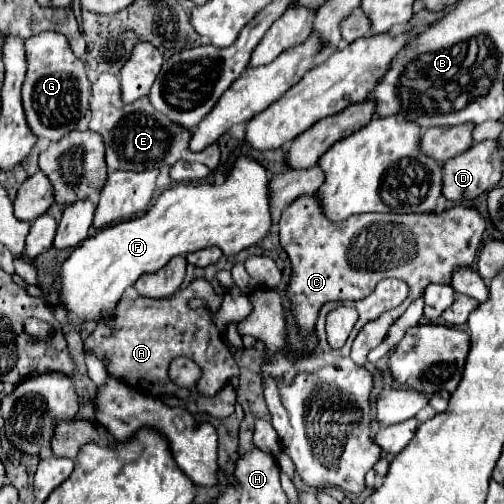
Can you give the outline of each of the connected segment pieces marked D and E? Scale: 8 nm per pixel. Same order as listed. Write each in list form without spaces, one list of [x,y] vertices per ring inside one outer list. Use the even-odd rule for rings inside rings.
[[[483,141],[475,143],[471,149],[465,153],[449,159],[443,163],[443,197],[449,201],[461,201],[461,199],[475,199],[487,189],[493,189],[497,181],[501,179],[501,161],[503,153],[499,153],[495,141]]]
[[[101,73],[99,79],[91,85],[89,129],[103,137],[107,167],[117,171],[159,169],[163,165],[171,167],[177,161],[205,163],[209,169],[215,171],[221,161],[221,151],[217,145],[211,145],[201,153],[191,153],[187,149],[187,141],[191,133],[187,133],[185,129],[179,129],[179,125],[171,125],[171,121],[167,121],[161,113],[155,113],[147,97],[141,97],[135,103],[123,105],[119,101],[119,77],[111,73]]]

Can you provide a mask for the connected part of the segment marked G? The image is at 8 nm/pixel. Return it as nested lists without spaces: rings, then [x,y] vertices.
[[[43,31],[25,39],[27,75],[23,81],[25,119],[35,137],[59,141],[77,129],[77,121],[89,109],[89,79],[85,63],[77,59],[61,33]]]

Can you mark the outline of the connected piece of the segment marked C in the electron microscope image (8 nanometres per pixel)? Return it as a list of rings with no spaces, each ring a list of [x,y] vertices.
[[[313,195],[295,199],[281,215],[279,241],[291,261],[287,297],[291,301],[291,315],[299,329],[299,337],[309,339],[315,335],[317,315],[325,303],[365,299],[379,281],[387,277],[403,279],[411,289],[407,301],[367,323],[355,337],[350,357],[357,365],[363,365],[367,353],[385,339],[387,329],[423,295],[427,285],[449,285],[455,269],[473,267],[483,233],[485,219],[475,209],[461,205],[441,213],[391,215],[389,219],[383,219],[379,213],[363,213],[349,217],[339,225],[331,225],[323,213],[319,213],[319,203]]]

